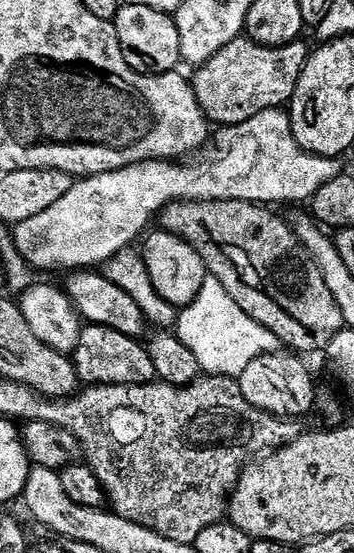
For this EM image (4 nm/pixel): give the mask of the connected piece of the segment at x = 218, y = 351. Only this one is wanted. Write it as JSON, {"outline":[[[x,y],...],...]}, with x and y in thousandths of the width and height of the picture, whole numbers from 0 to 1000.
{"outline":[[[593,497],[573,506],[556,541],[503,568],[500,608],[545,642],[556,642],[556,656],[576,676],[655,685],[672,685],[715,649],[749,638],[785,638],[794,631],[782,606],[692,570],[627,512]]]}

